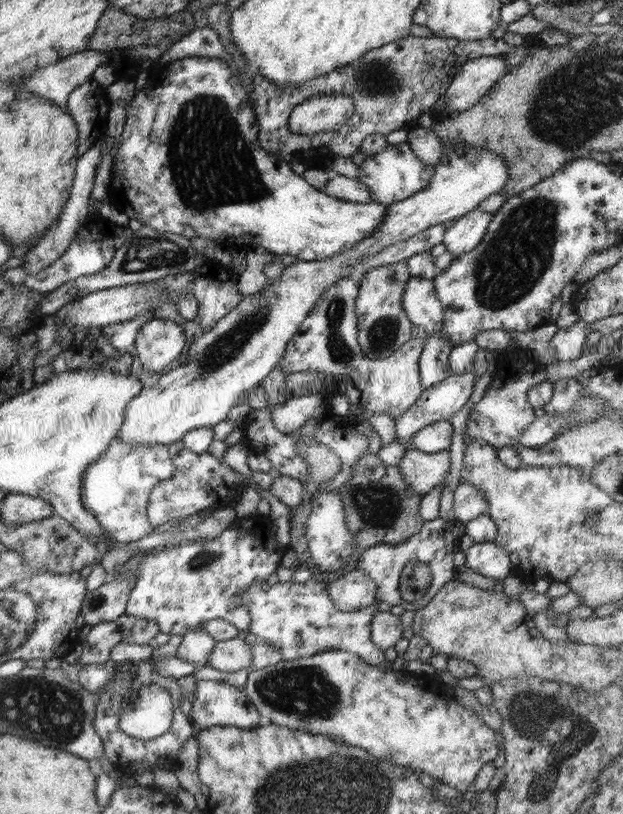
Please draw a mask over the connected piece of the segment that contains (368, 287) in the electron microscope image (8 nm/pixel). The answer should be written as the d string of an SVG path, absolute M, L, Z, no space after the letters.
M394 262L394 264L372 268L363 277L359 282L360 289L355 301L358 342L368 358L384 358L396 352L404 342L413 337L414 331L417 330L402 308L404 287L411 275L406 262Z

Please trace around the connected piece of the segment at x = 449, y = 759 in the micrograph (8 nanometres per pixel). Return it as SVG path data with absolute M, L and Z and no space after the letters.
M329 650L320 654L310 655L309 657L295 658L294 660L282 659L273 665L265 666L265 668L250 670L249 678L246 680L243 690L247 694L250 702L257 708L259 714L263 716L264 722L273 723L277 726L286 726L291 730L308 732L309 734L322 734L332 738L335 742L358 746L362 750L366 750L366 753L369 753L371 756L396 764L397 766L408 767L415 772L423 770L427 781L438 780L440 783L456 789L456 793L463 797L470 794L474 779L478 777L479 770L482 766L488 764L488 762L493 762L501 751L500 744L496 742L497 732L488 727L478 713L462 706L456 700L450 700L446 696L438 696L438 694L430 691L426 692L425 689L423 690L418 687L417 678L406 670L400 670L399 668L392 671L380 670L377 666L364 662L361 657L342 650Z

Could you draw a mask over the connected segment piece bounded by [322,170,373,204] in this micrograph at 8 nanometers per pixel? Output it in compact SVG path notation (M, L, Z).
M327 170L327 173L329 174L329 179L322 190L326 194L354 204L362 204L373 200L373 196L367 186L357 178L351 179L332 170Z

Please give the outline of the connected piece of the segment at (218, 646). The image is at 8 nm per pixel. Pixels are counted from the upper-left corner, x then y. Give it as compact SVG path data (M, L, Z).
M236 637L222 642L216 641L207 666L220 672L240 672L244 668L250 668L252 663L250 645L244 639Z

